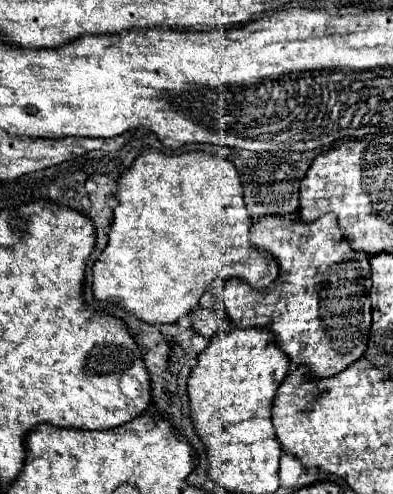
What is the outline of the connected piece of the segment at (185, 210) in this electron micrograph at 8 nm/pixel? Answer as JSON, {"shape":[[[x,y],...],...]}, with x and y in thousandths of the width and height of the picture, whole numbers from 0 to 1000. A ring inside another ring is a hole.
{"shape":[[[366,304],[346,324],[341,332],[300,360],[300,385],[295,385],[295,397],[305,405],[305,413],[290,421],[290,441],[285,441],[285,462],[275,470],[275,494],[265,502],[265,510],[254,514],[254,522],[244,526],[239,534],[239,575],[234,575],[234,587],[239,587],[239,603],[244,607],[305,607],[305,619],[341,636],[346,644],[377,652],[377,656],[443,656],[453,652],[458,640],[489,632],[499,619],[504,619],[504,607],[509,599],[524,591],[524,583],[545,571],[545,567],[570,567],[570,563],[616,563],[626,567],[641,583],[677,583],[687,579],[702,559],[707,559],[707,534],[702,534],[702,522],[677,510],[677,506],[656,506],[636,494],[636,482],[631,482],[631,466],[636,466],[636,453],[641,453],[641,441],[621,417],[621,381],[611,372],[611,356],[595,340],[595,332],[575,320],[560,320],[560,316],[539,316],[529,308],[473,308],[473,312],[453,312],[453,316],[422,316],[412,312],[407,304]]]}

